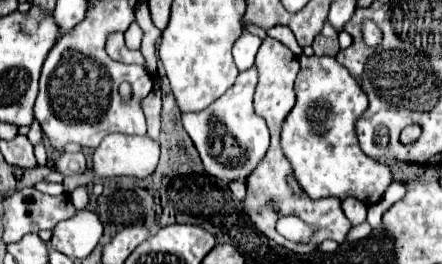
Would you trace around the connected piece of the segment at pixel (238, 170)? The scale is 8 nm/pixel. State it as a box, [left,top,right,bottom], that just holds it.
[182,68,270,182]

